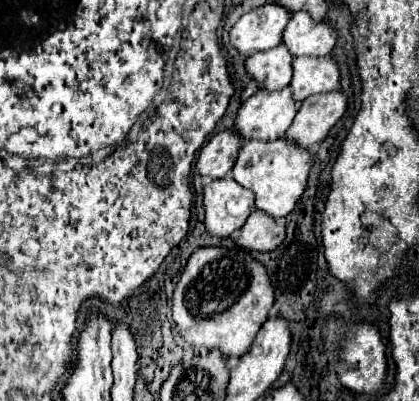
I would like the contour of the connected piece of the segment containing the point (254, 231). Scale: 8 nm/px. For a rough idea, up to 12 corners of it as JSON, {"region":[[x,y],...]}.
{"region":[[253,210],[237,244],[267,252],[285,240],[285,224]]}

